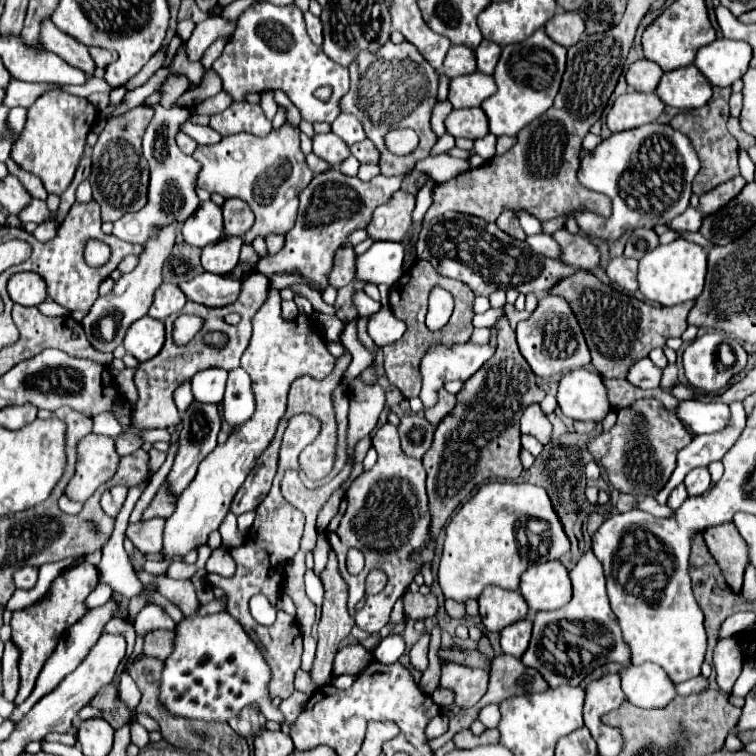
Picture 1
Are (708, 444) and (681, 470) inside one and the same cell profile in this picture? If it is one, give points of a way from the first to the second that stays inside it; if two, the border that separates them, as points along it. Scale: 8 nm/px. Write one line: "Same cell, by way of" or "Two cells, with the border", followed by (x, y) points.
Same cell, by way of (700, 442), (682, 464)

